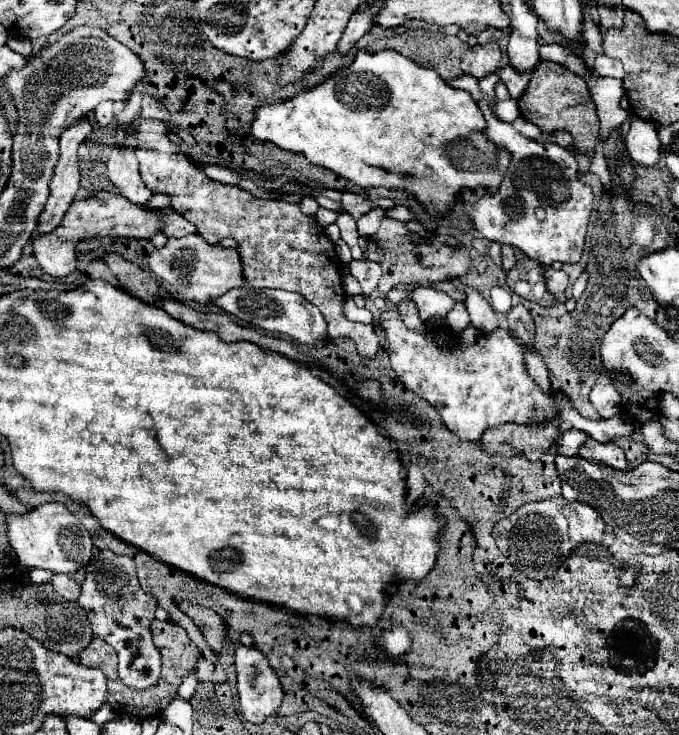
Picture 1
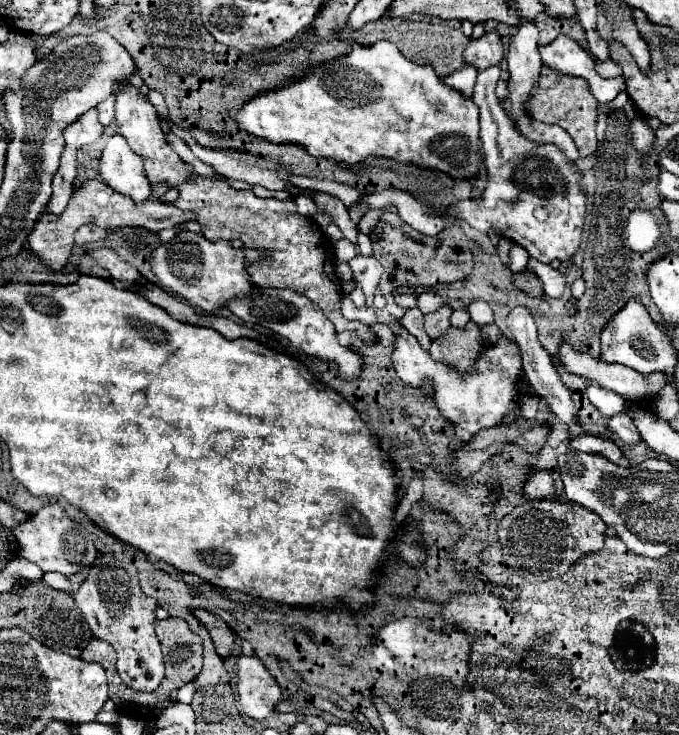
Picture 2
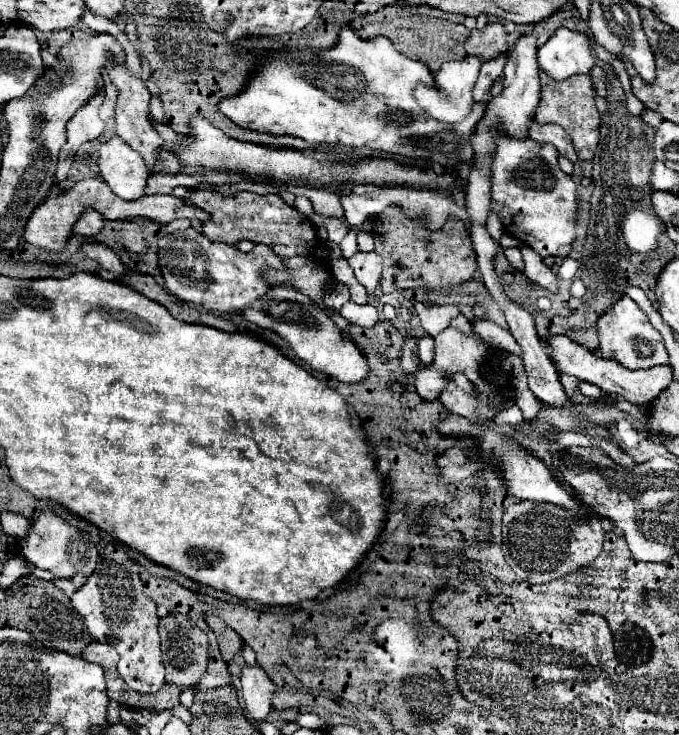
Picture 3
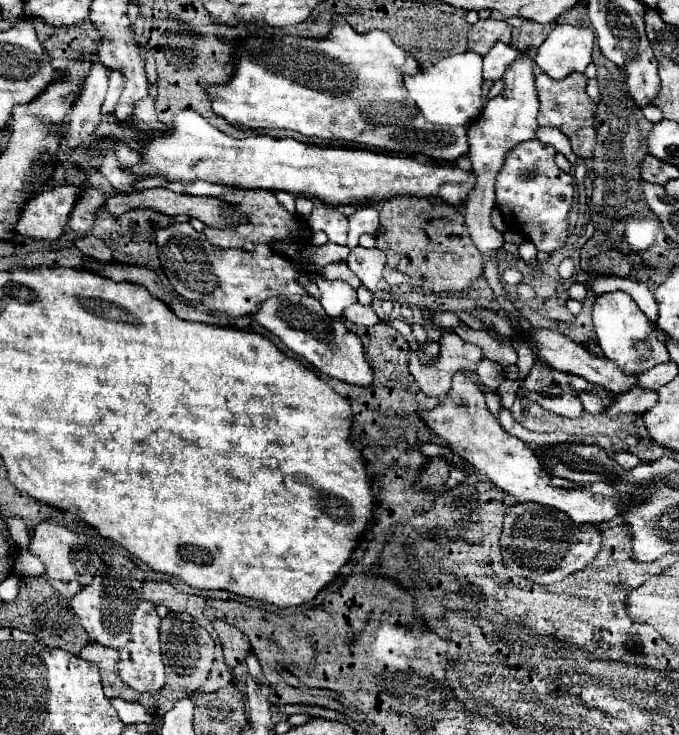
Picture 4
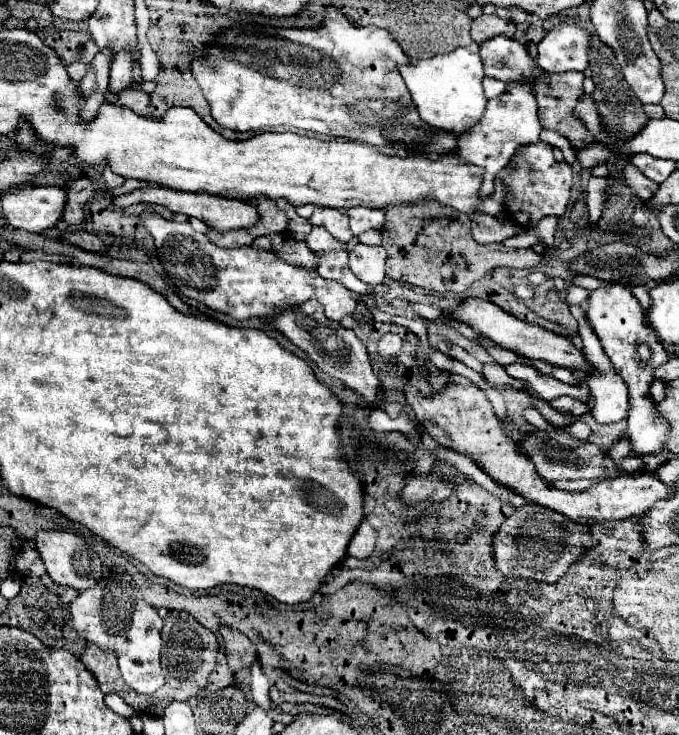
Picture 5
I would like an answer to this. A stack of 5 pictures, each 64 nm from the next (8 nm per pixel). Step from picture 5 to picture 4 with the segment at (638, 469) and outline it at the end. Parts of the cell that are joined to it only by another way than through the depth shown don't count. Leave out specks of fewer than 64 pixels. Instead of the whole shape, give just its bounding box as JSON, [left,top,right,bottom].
[614,452,640,468]

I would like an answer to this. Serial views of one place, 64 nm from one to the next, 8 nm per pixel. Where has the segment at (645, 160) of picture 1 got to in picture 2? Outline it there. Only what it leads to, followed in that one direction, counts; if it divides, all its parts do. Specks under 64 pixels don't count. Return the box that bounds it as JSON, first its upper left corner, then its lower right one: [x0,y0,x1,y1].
[632,116,654,154]

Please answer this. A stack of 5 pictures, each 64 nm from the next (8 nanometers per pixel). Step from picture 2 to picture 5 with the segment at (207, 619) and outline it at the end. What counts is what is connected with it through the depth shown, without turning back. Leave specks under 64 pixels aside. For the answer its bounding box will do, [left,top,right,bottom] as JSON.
[222,628,258,672]

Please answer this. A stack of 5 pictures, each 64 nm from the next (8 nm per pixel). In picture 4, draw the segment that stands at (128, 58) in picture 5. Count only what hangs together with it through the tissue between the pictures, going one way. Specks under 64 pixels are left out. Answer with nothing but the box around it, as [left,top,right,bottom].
[102,70,124,114]

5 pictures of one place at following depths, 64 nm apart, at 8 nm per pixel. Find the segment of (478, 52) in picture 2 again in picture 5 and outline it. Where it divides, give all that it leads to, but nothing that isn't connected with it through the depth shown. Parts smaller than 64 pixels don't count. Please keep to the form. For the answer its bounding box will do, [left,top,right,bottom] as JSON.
[472,14,516,42]

